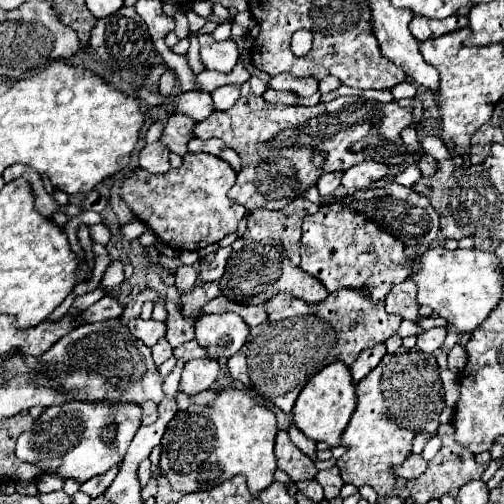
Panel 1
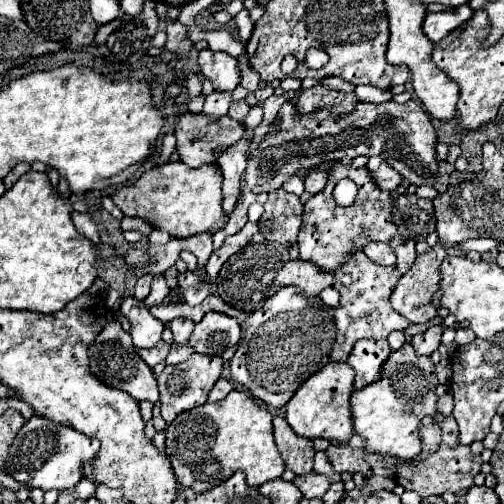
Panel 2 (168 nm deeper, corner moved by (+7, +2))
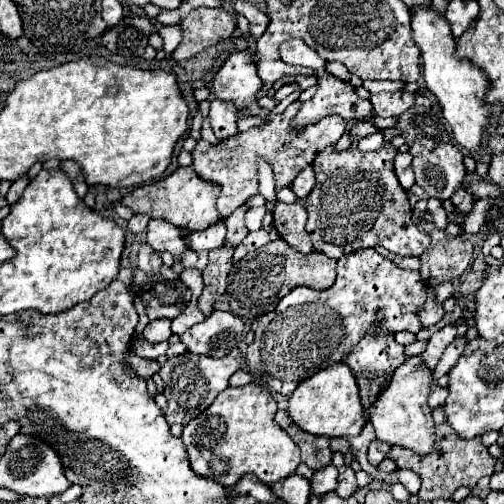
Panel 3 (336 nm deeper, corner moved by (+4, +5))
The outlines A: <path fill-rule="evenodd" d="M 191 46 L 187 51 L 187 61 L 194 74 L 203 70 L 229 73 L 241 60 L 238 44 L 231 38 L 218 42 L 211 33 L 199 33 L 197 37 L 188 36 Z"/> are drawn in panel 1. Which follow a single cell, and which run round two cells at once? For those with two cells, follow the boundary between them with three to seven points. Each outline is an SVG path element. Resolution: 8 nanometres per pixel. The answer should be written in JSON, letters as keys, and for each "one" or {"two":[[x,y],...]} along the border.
{"A":{"two":[[196,37],[200,48],[199,58],[206,68]]}}

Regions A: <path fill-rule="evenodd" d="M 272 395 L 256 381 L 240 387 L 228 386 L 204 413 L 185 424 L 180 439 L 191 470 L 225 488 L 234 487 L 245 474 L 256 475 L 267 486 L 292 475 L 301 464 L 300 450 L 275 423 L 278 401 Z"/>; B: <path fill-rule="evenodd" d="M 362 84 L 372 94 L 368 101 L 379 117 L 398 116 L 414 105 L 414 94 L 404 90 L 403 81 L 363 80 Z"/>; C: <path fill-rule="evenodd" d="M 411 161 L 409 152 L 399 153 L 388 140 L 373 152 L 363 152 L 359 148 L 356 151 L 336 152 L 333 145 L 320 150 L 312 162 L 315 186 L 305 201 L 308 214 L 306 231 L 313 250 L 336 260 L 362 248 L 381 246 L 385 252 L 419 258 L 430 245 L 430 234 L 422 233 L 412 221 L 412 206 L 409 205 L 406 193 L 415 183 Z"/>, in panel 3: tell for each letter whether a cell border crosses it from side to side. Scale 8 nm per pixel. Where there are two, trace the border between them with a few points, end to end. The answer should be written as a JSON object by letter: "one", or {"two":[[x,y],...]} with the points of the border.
{"A":"one","B":{"two":[[403,90],[379,91],[372,94]]},"C":{"two":[[398,152],[393,160],[393,170],[398,183],[405,192]]}}

